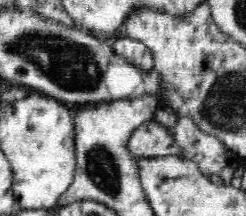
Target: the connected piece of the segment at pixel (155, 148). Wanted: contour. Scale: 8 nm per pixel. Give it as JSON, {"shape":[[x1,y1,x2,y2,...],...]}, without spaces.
{"shape":[[159,122,141,124,129,140,129,151,139,157,183,156,174,134]]}

